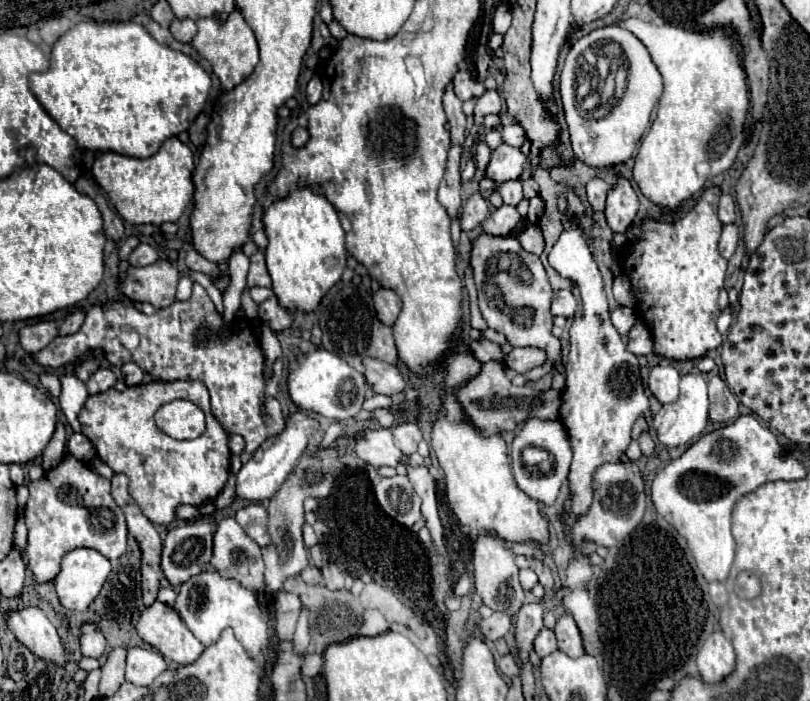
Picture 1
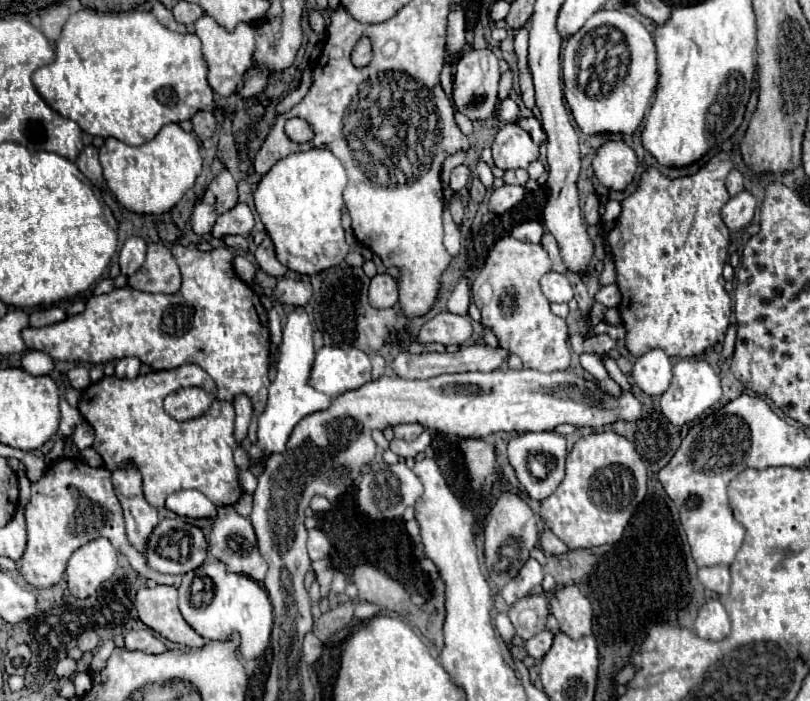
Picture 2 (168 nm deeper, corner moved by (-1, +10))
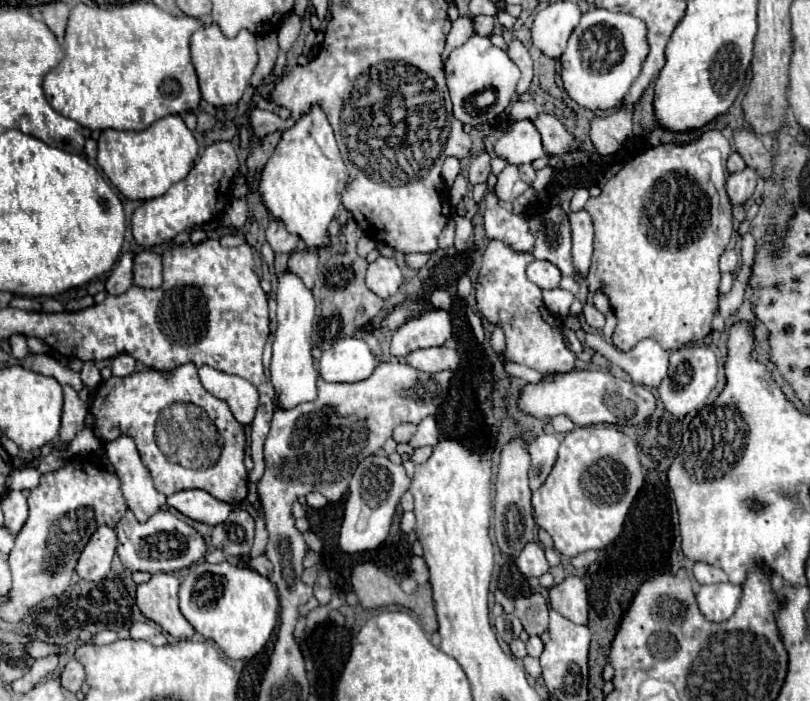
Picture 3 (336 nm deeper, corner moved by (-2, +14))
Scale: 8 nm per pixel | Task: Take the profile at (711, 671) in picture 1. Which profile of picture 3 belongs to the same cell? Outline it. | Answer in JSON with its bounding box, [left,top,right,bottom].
[696,582,742,622]

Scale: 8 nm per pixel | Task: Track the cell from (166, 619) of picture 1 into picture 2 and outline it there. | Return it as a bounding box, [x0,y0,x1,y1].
[135,586,205,648]

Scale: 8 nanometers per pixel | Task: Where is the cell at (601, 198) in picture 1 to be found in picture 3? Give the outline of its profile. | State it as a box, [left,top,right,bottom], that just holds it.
[568,208,594,276]

